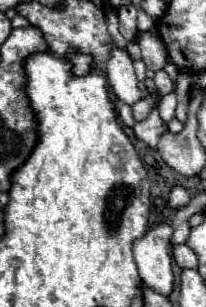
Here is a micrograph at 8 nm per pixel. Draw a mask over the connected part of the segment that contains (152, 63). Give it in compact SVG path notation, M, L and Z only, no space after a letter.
M150 31L137 36L137 43L141 49L141 58L151 72L161 70L167 64L167 55L159 42L151 42Z

